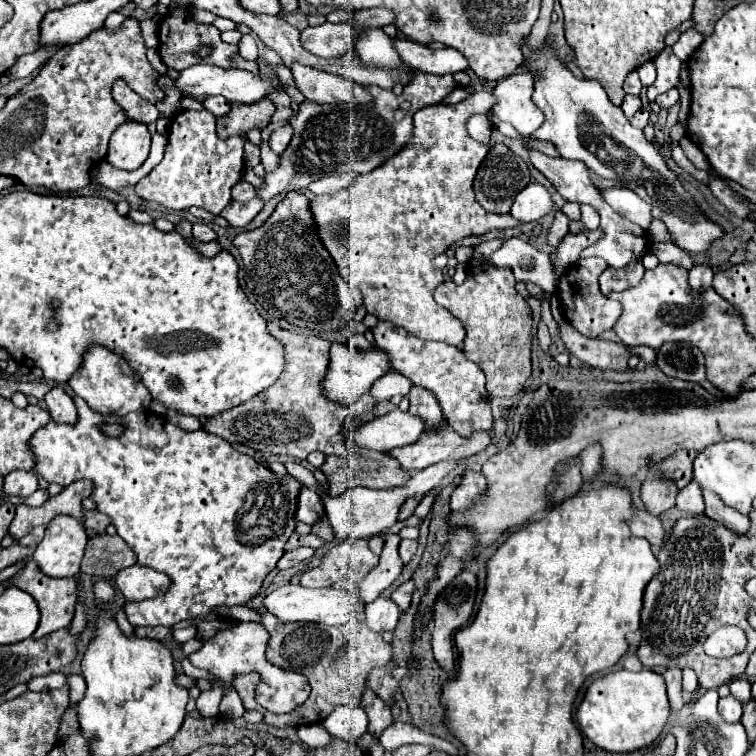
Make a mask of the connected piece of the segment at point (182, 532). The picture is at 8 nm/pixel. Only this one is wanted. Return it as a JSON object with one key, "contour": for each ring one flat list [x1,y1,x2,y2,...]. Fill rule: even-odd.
{"contour":[[74,397,74,403,76,403,76,409,78,409,78,423,76,425,60,425,60,423,52,423,50,421,46,427,42,427,40,431,34,433,34,437,30,441,30,447,32,447,34,455,36,455,36,471,48,483,68,486,77,480,92,479,94,485,96,485,92,499,98,503,98,511,106,513,114,521,118,535,132,547,132,551,138,557,138,563,140,565,148,565,152,569,158,569,158,571,166,573,172,579,172,585,170,585,170,589,164,595,160,595,156,599,140,601,140,603,128,601,124,605,128,621,132,625,144,625,144,627,148,627,148,625,168,625,168,627,172,627,174,623,192,619,196,615,210,613,214,605,244,605,246,601,250,601,260,591,264,577,276,567,278,559,284,555,284,543,288,541,288,537,292,535,292,531,296,527,294,515,296,515,296,501,298,501,298,493,302,489,302,483,298,479,290,477,290,475,276,475,276,473,272,473,264,465,256,463,252,457,232,449,230,443,226,443,224,439,220,439,216,435,210,435,210,433,206,433,202,429,198,429,198,431,182,431,178,425,168,423,168,419,164,419,164,417,160,417,160,415,156,415,156,413,152,413,148,409,132,411,132,413,128,413,124,417,118,417,118,415,102,415,102,413,92,411,86,405,86,401,80,399,80,397],[102,423,122,423,122,425,126,425,126,431,124,431,122,437,110,439,110,437,100,433,98,427]]}

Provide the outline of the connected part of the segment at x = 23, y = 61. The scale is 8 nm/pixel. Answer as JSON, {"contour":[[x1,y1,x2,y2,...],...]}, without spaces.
{"contour":[[50,47,50,49,40,49,40,51,36,51,36,53,30,53,30,55,22,55,22,57,16,61,16,65,6,71,8,79,28,77,34,69,38,69,40,65,44,65,44,63,48,61,48,57,54,55,54,51,56,51,56,49]]}

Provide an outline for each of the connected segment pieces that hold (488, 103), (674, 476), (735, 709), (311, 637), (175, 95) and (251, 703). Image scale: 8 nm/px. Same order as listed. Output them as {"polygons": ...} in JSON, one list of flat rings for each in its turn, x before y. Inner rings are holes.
{"polygons":[[[478,91,456,105,438,103,416,111,412,139,396,155,392,155,372,173,354,177,350,187,330,195,318,195,310,201,310,213,316,223,318,239,328,249,342,279,362,293,366,313,376,315,380,321,390,321,398,327,404,327,408,333,420,339,460,345,466,335,462,323,432,299,434,287,444,281,442,269,438,269,432,259,440,253,446,253,450,245,464,237,520,225,510,215,486,213,484,207,474,199,472,181,478,165,488,153,488,147,470,139,466,123,476,113,492,111,494,103,496,97,492,91]],[[680,451,680,453,664,459,664,463,658,465,658,471,666,479,674,481,674,485,678,489,682,489,692,481,692,463,694,463,696,455,698,455,696,451]],[[726,695,726,697,720,697,718,711,728,723,736,723,742,717,742,703,734,695]],[[268,611,260,613,260,625,266,627,270,639,266,647,266,657,268,661,274,661,274,665,282,667,300,667,302,673,310,679,310,697,302,707,288,715,272,715,268,711,264,713,264,723,274,725,274,727,300,727,306,723,320,723,324,721,330,711,340,705,340,703,360,703,356,695,352,695,346,679,330,665,330,657,336,653,338,647,342,647,344,637,338,627,330,625,320,625,320,623,276,623,274,615,268,615]],[[160,75,158,86,164,89,166,99,164,99,164,101,160,101,156,107,158,107,158,111,160,111,160,115,162,115,162,117,168,117,168,119,170,119,170,117,174,117,176,113,180,113,180,111,182,111,182,107,180,107,182,93,174,87,172,79,164,75]],[[249,674,237,676,233,680,233,686,240,695,242,703,246,709,256,709,256,711,262,711,262,707,256,703,255,689,260,679,257,676,249,676]]]}

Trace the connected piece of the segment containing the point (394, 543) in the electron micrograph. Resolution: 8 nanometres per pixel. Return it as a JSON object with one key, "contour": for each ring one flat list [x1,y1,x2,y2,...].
{"contour":[[394,533,384,535,384,551,380,555,380,563,360,583,360,597,364,603,374,601,400,575,404,565,400,563,398,557,398,543,400,543,400,535]]}

